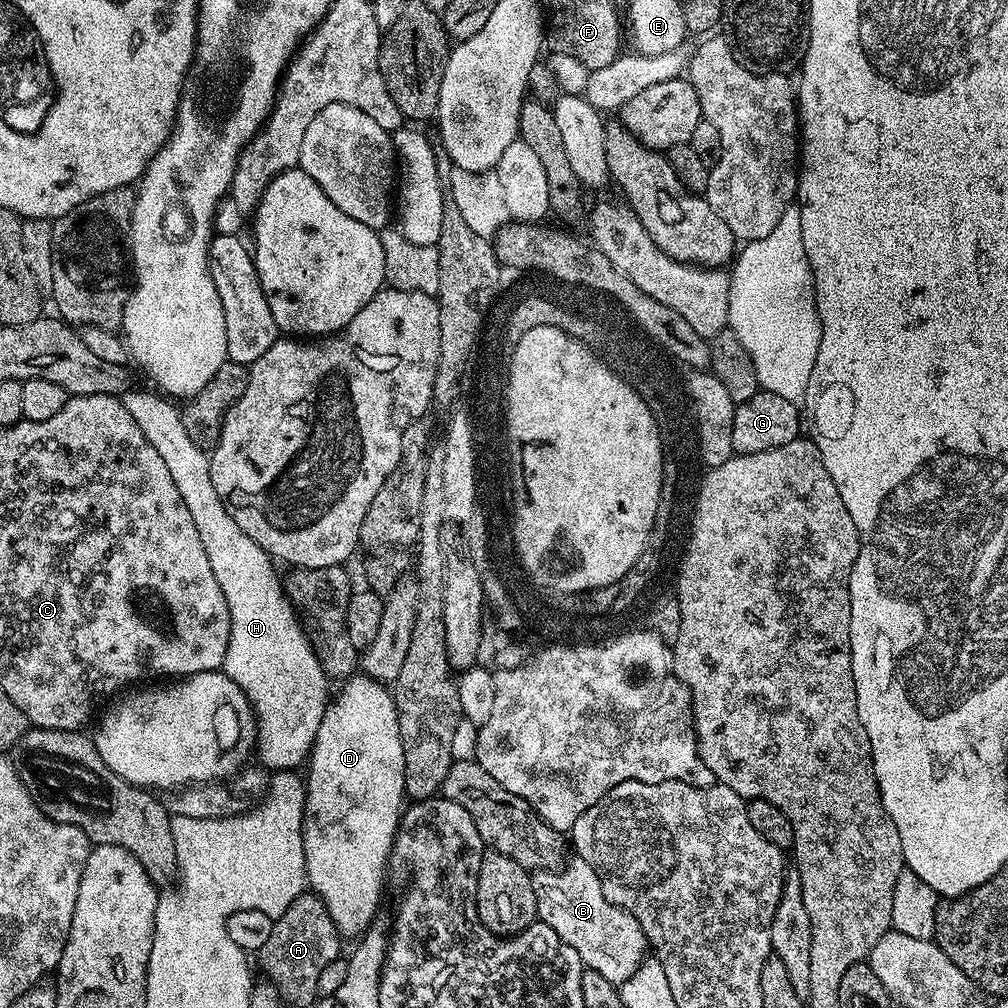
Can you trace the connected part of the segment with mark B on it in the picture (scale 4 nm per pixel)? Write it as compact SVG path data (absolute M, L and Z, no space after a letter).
M572 858L559 870L537 871L532 876L532 885L536 895L536 914L539 923L550 926L550 930L554 930L554 934L558 934L558 938L562 938L566 946L574 949L585 969L602 974L602 978L619 986L626 983L640 969L641 964L645 963L644 951L647 953L650 945L644 936L642 926L638 926L638 922L629 912L608 901L606 894L602 894L602 882L598 874L594 874L594 870L586 861Z

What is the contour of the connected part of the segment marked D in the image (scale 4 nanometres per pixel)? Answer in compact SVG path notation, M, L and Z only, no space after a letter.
M353 674L343 681L344 689L333 695L325 706L321 725L318 726L317 736L314 738L311 755L306 761L306 787L304 790L304 874L306 884L311 891L322 898L326 910L330 910L330 918L334 918L334 926L345 937L363 934L374 920L377 919L376 906L380 902L380 895L384 892L384 871L388 868L388 860L393 859L392 844L396 840L396 831L400 828L402 809L406 804L404 794L404 755L402 754L402 734L398 730L398 714L396 713L396 697L388 692L383 683L372 680L363 674Z

